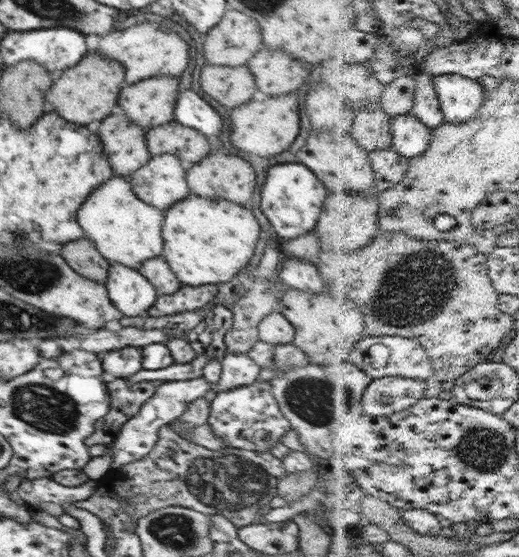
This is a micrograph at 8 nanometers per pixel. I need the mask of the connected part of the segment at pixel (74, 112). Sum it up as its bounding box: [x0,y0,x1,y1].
[44,53,125,125]

